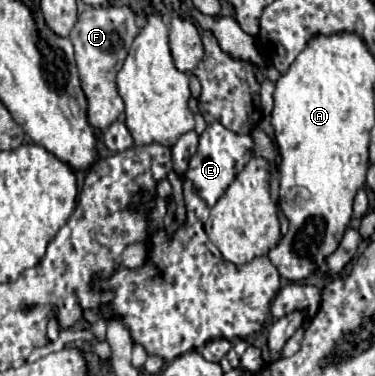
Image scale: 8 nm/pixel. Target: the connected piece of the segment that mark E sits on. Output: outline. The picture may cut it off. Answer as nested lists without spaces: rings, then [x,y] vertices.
[[[212,122],[200,136],[200,144],[196,154],[190,158],[190,166],[186,170],[186,178],[194,184],[198,196],[206,202],[208,208],[216,204],[216,200],[224,194],[224,190],[232,184],[238,172],[246,166],[246,162],[252,158],[254,142],[250,136],[240,136],[228,128],[224,128],[220,122]]]

